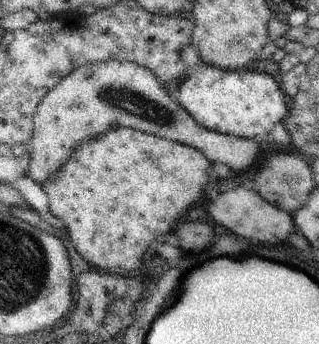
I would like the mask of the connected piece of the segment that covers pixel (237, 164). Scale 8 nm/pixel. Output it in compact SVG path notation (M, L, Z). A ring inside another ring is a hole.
M106 61L82 65L66 75L38 105L34 130L29 143L27 176L42 186L72 154L72 150L88 138L96 138L118 126L134 126L136 130L170 138L204 153L211 163L234 171L247 169L258 157L259 140L223 135L200 126L179 101L174 101L156 75L136 63Z

